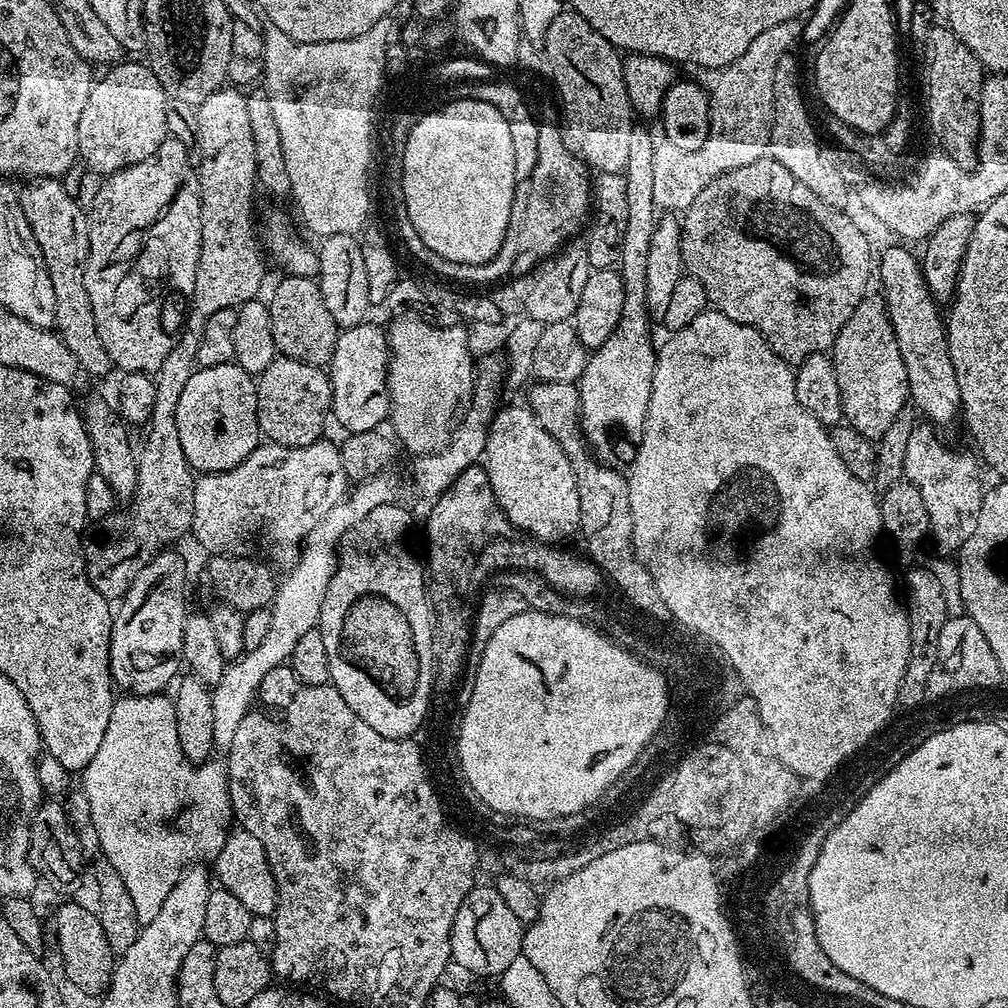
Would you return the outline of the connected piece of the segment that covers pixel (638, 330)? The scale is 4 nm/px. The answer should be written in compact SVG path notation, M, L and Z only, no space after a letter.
M640 124L635 125L630 138L630 161L624 171L627 182L627 232L623 238L623 254L618 266L624 284L624 317L612 333L612 337L601 348L595 349L588 357L588 365L578 381L581 394L583 423L586 440L604 460L617 460L628 464L636 455L641 455L648 438L648 415L652 412L652 388L656 385L656 365L658 352L652 345L652 328L648 325L647 269L650 258L650 241L660 219L654 202L654 154L658 151L651 134Z

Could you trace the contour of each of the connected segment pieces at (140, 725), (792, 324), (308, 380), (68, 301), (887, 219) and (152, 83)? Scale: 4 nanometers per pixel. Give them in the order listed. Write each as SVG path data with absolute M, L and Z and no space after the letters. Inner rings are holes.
M128 694L120 698L124 700L117 699L112 705L112 717L110 718L110 726L106 730L106 738L102 742L102 750L98 750L98 754L94 756L94 762L90 762L90 766L85 768L82 773L82 779L84 779L82 791L89 798L90 812L93 814L94 825L97 827L101 838L103 855L124 876L125 884L132 896L135 898L145 896L146 899L153 900L153 905L156 906L159 906L168 897L173 886L184 875L185 868L189 867L193 862L208 862L204 860L212 862L219 857L224 847L228 844L230 829L233 827L233 825L231 826L232 796L228 793L229 773L224 768L225 773L220 768L212 768L205 771L203 767L194 766L192 761L188 760L183 752L182 742L179 741L178 726L176 725L176 705L171 699L163 700L164 698L160 694L155 696ZM206 777L210 778L210 786L204 785Z
M766 154L750 162L750 166L738 166L738 170L730 170L710 182L710 186L706 186L706 190L702 190L702 194L698 194L698 198L683 213L681 244L684 250L684 267L698 282L702 282L715 311L734 322L757 328L783 360L787 360L789 365L799 366L806 358L827 353L831 349L840 339L840 333L850 322L850 318L855 316L865 303L864 295L867 294L872 280L874 284L872 244L868 241L867 234L847 216L848 214L843 208L826 206L826 202L822 202L822 198L813 194L804 183L798 182L798 178L794 178L794 174L790 174L790 170L782 166L782 162L773 160L771 155Z
M289 356L277 358L258 376L261 433L271 443L285 444L287 448L301 448L315 444L325 435L324 427L332 416L332 381L323 367L291 360Z
M36 178L31 181L28 196L23 197L24 213L34 230L34 238L44 255L50 280L54 286L56 303L55 331L70 346L70 350L80 362L85 373L104 376L113 371L114 365L94 322L94 310L90 294L86 292L84 267L90 250L90 216L77 197L64 189L63 183L56 178Z
M937 150L933 156L928 156L924 161L920 164L920 169L916 172L916 177L913 178L912 184L868 184L864 188L864 204L869 208L870 211L873 212L874 215L877 216L878 219L881 220L882 223L885 224L886 227L889 228L890 231L893 232L896 236L901 236L901 241L904 242L912 242L908 240L920 240L919 242L927 241L928 237L934 234L934 230L938 230L938 226L942 222L946 222L950 218L954 218L955 216L971 216L973 214L979 213L981 210L987 208L990 202L994 202L994 198L998 198L999 195L994 190L994 182L988 178L988 170L980 176L974 175L971 170L964 168L961 166L959 162L953 156L949 156L947 152L943 150Z
M121 62L109 67L104 77L97 79L90 90L90 98L86 102L86 110L82 110L80 119L80 154L83 163L93 172L99 172L107 178L114 172L121 172L123 168L134 166L146 158L150 158L162 146L162 142L169 139L166 126L166 106L169 95L158 82L158 78L147 63L127 64Z

